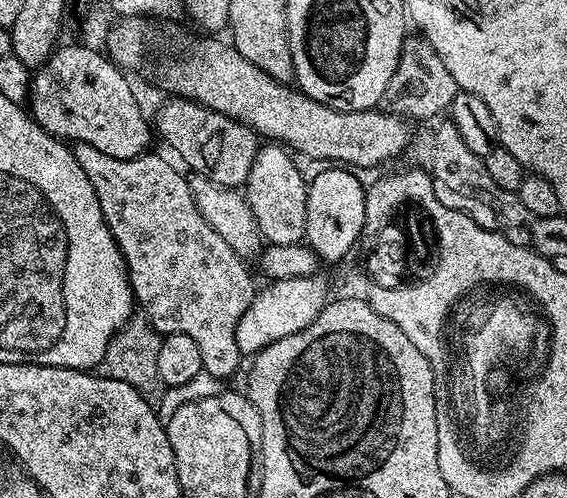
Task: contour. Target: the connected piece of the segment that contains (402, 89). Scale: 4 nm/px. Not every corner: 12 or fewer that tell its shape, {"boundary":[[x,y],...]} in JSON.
{"boundary":[[408,36],[381,105],[437,119],[459,93],[434,43]]}

